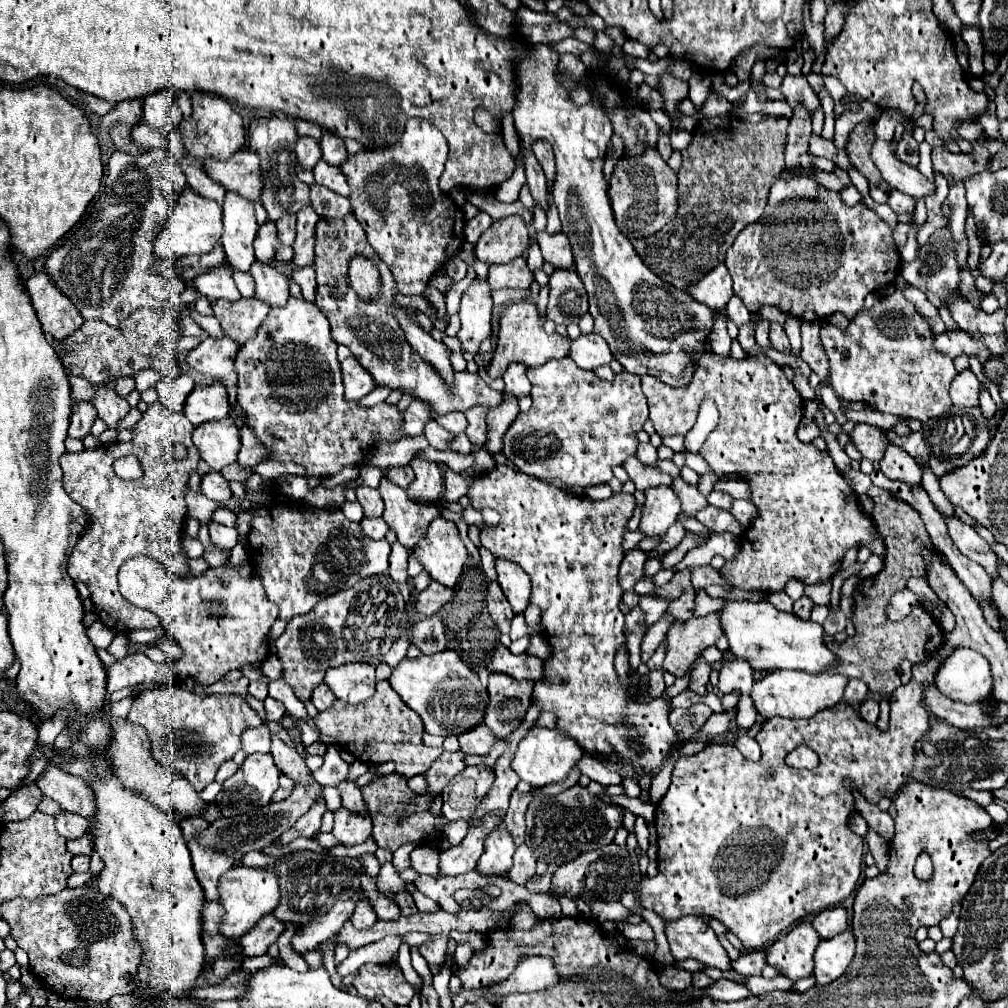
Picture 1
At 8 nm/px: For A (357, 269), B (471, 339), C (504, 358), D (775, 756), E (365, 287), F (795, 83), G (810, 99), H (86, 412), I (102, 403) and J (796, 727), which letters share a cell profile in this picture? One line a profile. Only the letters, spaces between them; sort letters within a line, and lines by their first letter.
A E
B
C
D J
F G
H
I

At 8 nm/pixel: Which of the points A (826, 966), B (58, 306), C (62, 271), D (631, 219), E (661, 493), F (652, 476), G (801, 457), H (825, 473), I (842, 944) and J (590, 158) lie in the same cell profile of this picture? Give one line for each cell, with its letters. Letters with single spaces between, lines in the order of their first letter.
A I
B
C
D
E
F
G H
J

